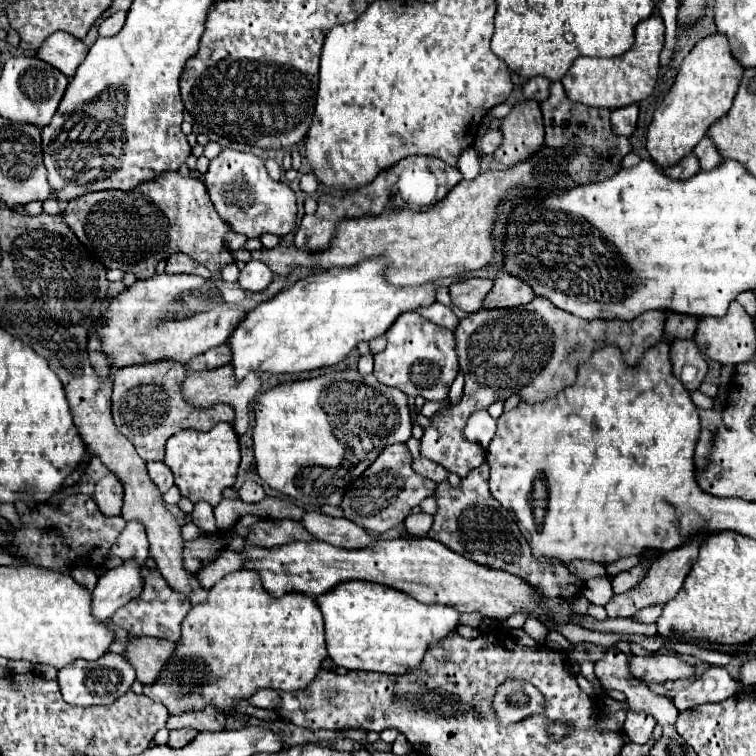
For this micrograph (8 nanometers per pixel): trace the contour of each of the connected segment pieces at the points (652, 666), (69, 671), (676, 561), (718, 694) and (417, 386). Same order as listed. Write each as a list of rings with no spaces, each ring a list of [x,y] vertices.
[[[632,656],[630,674],[636,680],[646,680],[648,684],[664,684],[666,680],[688,678],[694,674],[694,668],[682,662],[678,656]]]
[[[106,652],[106,656],[88,662],[88,660],[76,660],[74,664],[68,664],[66,668],[58,670],[58,684],[64,696],[64,702],[74,706],[94,706],[94,704],[112,704],[120,696],[124,696],[132,682],[136,680],[134,668],[130,668],[128,660],[122,654]]]
[[[700,536],[700,538],[692,538],[686,546],[680,546],[680,548],[676,548],[676,550],[666,552],[664,556],[656,558],[656,560],[652,562],[652,566],[650,566],[646,578],[644,578],[636,588],[632,588],[632,590],[628,590],[628,592],[624,592],[624,594],[620,594],[620,596],[614,596],[614,598],[606,604],[608,616],[610,616],[610,618],[618,618],[618,616],[628,618],[628,616],[634,616],[638,610],[642,610],[642,608],[646,608],[646,606],[654,606],[654,604],[672,600],[672,596],[682,588],[682,582],[684,582],[686,574],[690,572],[694,560],[696,560],[696,556],[698,556],[698,548],[700,548],[702,540],[704,540],[702,536]]]
[[[712,666],[696,682],[692,682],[688,688],[680,690],[672,698],[672,702],[682,712],[686,708],[692,708],[692,706],[698,706],[704,702],[722,702],[722,700],[738,694],[742,688],[746,688],[746,686],[740,684],[738,680],[732,680],[724,668]]]
[[[404,312],[388,328],[386,348],[374,356],[374,376],[386,384],[400,388],[408,396],[422,396],[424,400],[446,400],[450,384],[458,374],[458,356],[454,352],[454,334],[416,312]]]

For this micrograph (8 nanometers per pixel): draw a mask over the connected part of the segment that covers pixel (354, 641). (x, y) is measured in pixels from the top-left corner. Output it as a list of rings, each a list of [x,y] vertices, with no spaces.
[[[362,580],[340,582],[330,592],[318,596],[316,604],[324,616],[328,656],[334,660],[336,666],[350,668],[350,670],[378,670],[378,672],[390,672],[390,674],[396,674],[396,672],[402,674],[416,668],[416,664],[422,662],[422,656],[430,646],[430,642],[438,642],[448,632],[456,630],[458,618],[460,618],[460,614],[450,606],[424,604],[390,586],[376,584],[376,582],[362,582]]]

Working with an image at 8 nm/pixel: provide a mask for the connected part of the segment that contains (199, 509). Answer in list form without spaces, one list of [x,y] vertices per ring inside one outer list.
[[[198,502],[194,506],[194,516],[192,522],[202,530],[202,532],[218,532],[216,524],[214,524],[214,514],[212,514],[212,506],[206,502]]]

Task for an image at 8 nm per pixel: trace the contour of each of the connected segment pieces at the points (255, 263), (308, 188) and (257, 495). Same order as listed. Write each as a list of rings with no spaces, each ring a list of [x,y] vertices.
[[[250,260],[244,266],[244,270],[240,270],[240,276],[238,276],[238,284],[248,292],[262,292],[266,290],[266,286],[270,286],[272,280],[274,280],[274,274],[260,260]]]
[[[312,172],[310,174],[302,174],[302,178],[300,178],[300,190],[306,192],[306,194],[314,194],[316,188],[318,188],[316,176]]]
[[[244,482],[238,492],[240,492],[242,502],[260,502],[266,496],[264,488],[260,484],[256,484],[256,482]]]

